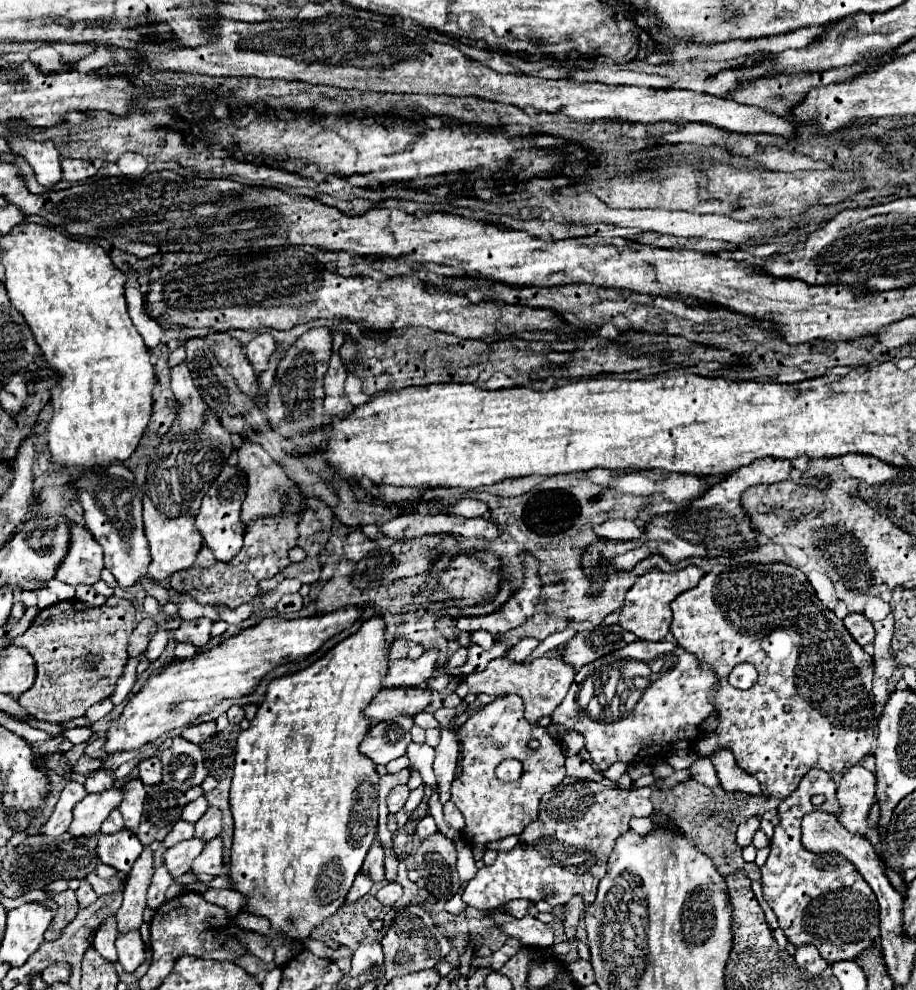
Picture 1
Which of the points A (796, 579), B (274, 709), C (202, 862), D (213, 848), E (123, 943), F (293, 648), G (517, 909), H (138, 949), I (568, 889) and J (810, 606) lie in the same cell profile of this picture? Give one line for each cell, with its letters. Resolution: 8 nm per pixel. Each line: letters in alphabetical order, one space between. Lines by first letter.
A J
B
C D
E H
F
G
I

